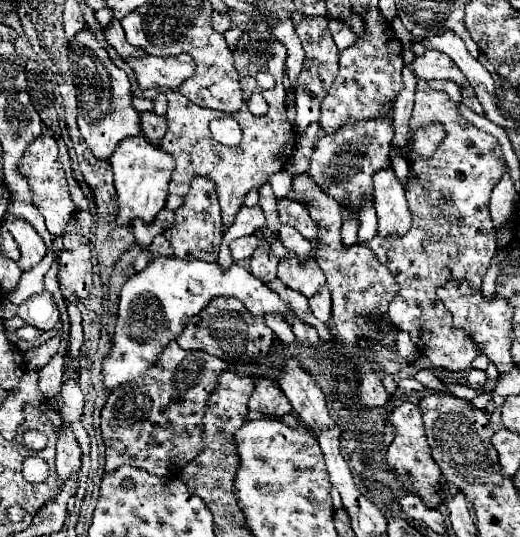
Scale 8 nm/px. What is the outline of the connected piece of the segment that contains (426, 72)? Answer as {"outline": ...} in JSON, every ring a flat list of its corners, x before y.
{"outline":[[428,50,424,56,418,56,414,60,412,68,416,72,416,78,422,78,422,80,452,80,452,82,456,82,462,92,462,98,464,98,462,104,480,116,484,114,482,104,474,96,474,88,470,88,470,82,466,80,466,76,462,76,460,68,446,54]]}

